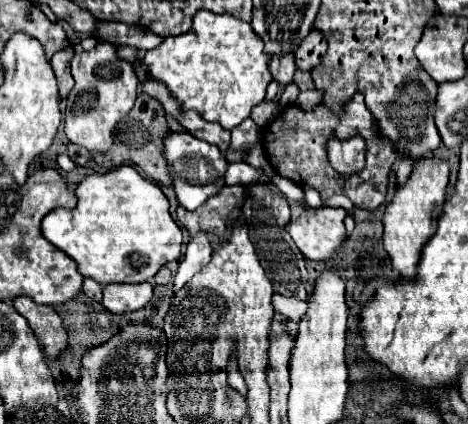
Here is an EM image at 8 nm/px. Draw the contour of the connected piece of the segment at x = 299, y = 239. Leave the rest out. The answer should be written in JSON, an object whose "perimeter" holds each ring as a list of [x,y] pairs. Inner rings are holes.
{"perimeter":[[[334,207],[306,211],[288,223],[288,233],[306,259],[328,261],[346,243],[344,217],[346,211]]]}

